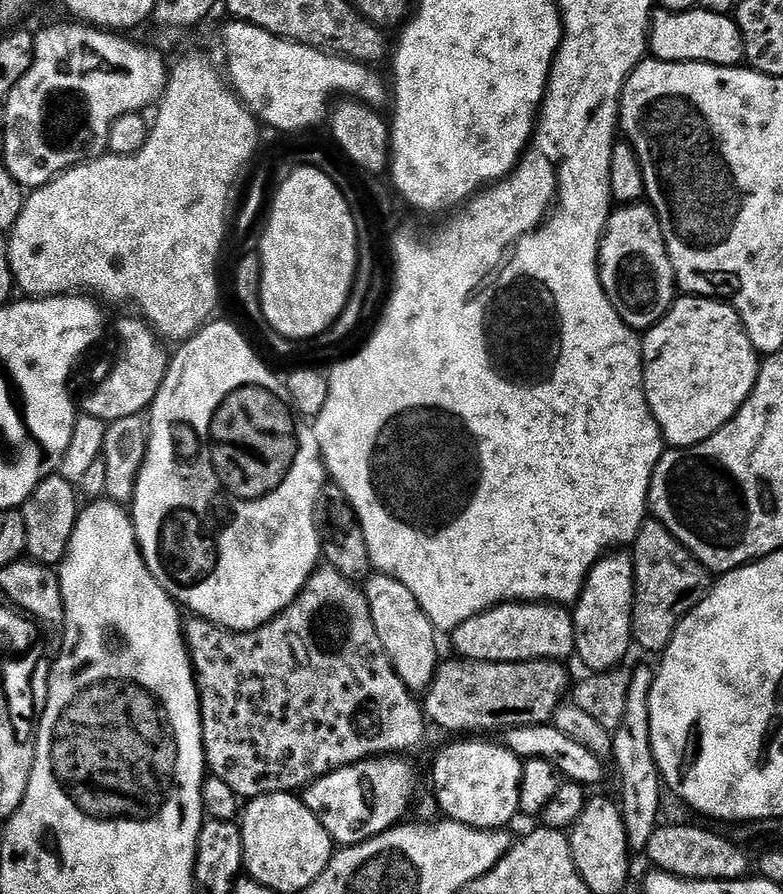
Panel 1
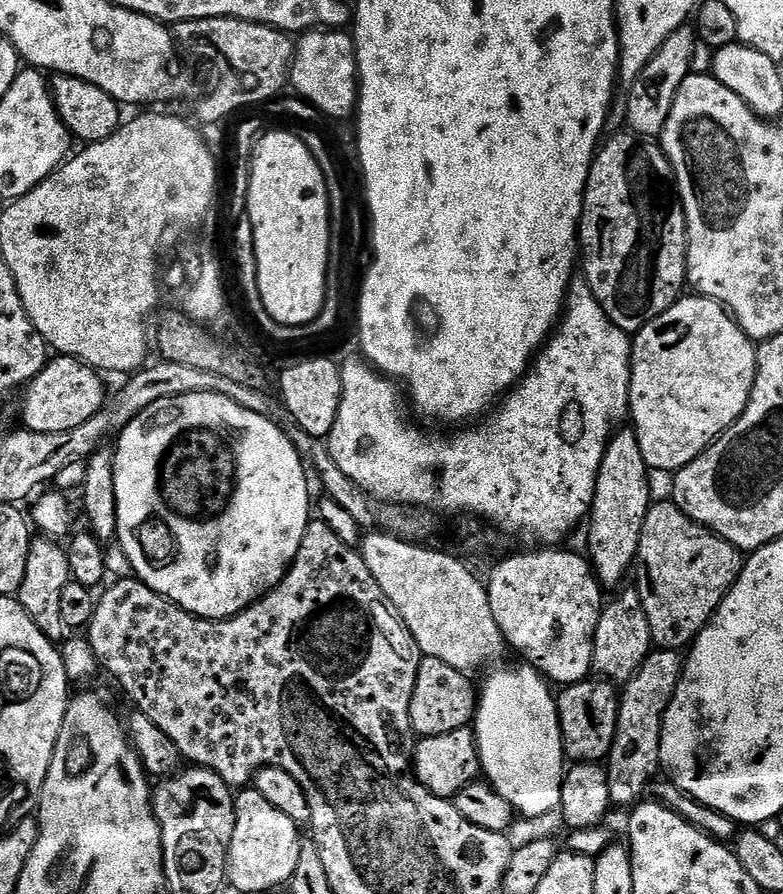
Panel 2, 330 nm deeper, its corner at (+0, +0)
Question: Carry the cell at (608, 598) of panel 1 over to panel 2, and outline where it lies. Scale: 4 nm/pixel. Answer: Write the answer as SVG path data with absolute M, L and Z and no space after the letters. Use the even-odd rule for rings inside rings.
M617 431L608 442L608 448L602 458L602 466L598 470L596 489L594 490L594 498L590 509L592 525L588 528L588 549L586 549L586 552L590 557L592 569L596 571L596 577L600 579L601 585L605 589L612 588L611 590L619 589L625 583L625 581L623 582L624 575L631 568L633 571L634 565L637 563L640 539L642 538L642 526L646 522L646 514L649 508L654 503L652 484L648 481L650 469L648 463L642 458L642 446L638 446L635 431L627 431Z

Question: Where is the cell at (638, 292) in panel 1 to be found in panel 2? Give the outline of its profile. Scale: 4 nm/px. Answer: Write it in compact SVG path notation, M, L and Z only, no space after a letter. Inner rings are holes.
M623 130L617 136L612 136L603 141L602 147L597 151L595 160L592 161L592 169L588 175L588 185L584 191L584 209L580 215L580 226L578 229L578 248L582 253L582 268L584 264L583 279L588 281L594 298L606 310L609 318L618 325L623 332L635 334L642 331L647 324L654 322L670 306L681 299L686 288L686 277L688 275L688 227L684 217L684 207L680 205L680 193L676 190L676 177L672 175L672 167L666 158L664 149L660 147L655 139L637 136L631 130Z

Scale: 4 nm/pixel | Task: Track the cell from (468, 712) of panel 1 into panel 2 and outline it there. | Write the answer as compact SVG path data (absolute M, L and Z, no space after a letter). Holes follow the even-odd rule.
M429 656L421 659L418 678L414 686L414 698L410 702L410 722L417 737L450 734L459 728L467 728L476 719L478 688L472 685L473 677L467 672L454 670L446 662Z

